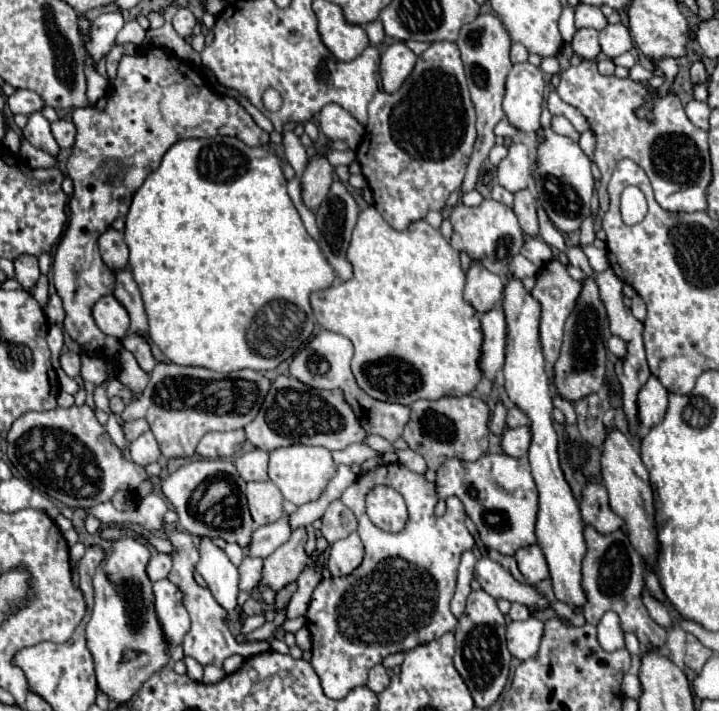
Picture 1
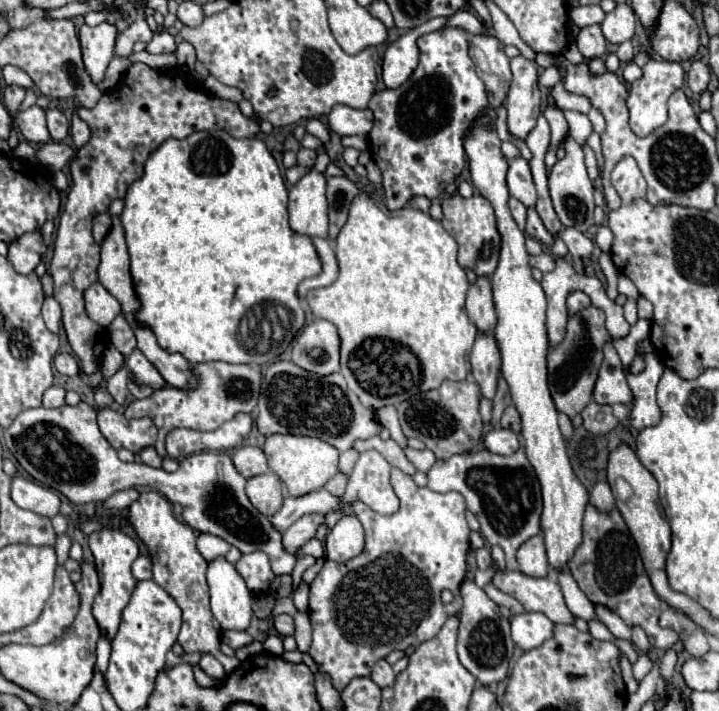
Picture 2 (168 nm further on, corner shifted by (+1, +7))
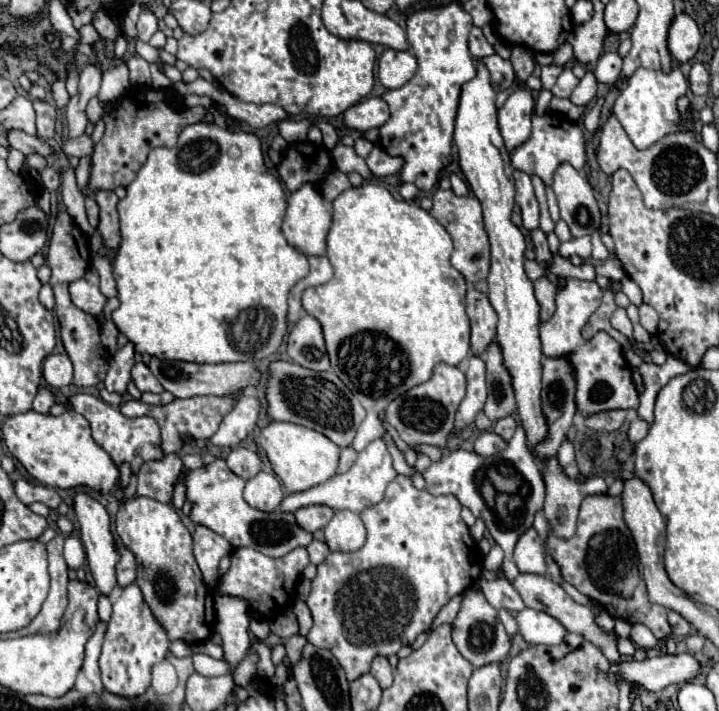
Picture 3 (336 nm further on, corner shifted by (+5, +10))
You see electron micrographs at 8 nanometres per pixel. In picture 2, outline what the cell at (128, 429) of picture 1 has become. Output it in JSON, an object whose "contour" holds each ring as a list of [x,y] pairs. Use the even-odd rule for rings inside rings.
{"contour":[[[98,409],[98,427],[102,435],[108,439],[108,443],[118,449],[128,449],[132,453],[140,453],[146,447],[154,447],[158,429],[152,423],[152,419],[126,419],[116,409]]]}

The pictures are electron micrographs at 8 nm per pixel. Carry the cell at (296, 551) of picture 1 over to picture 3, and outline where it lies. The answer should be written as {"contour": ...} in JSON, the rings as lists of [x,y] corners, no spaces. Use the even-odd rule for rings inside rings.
{"contour":[[[306,506],[306,508],[300,508],[294,516],[296,516],[296,522],[300,524],[300,528],[314,534],[318,528],[326,526],[326,518],[330,522],[330,518],[334,516],[334,510],[330,510],[326,506]]]}

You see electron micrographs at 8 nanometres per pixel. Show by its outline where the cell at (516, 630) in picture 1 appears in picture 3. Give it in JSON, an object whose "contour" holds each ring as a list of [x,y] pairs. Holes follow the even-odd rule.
{"contour":[[[524,608],[516,614],[518,632],[528,644],[560,644],[566,628],[552,616],[540,610]]]}

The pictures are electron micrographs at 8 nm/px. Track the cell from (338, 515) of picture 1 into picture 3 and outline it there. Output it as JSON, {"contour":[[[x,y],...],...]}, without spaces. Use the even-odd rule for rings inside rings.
{"contour":[[[344,448],[340,454],[340,464],[338,464],[338,474],[344,474],[356,460],[356,452],[352,448]]]}

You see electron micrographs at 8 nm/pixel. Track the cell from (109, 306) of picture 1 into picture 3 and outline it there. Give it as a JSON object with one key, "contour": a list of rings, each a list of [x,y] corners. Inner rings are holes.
{"contour":[[[88,268],[88,272],[70,284],[70,296],[72,296],[72,302],[88,312],[90,316],[100,316],[102,314],[102,308],[106,304],[106,296],[100,292],[100,286],[98,286],[98,272],[96,268]]]}

